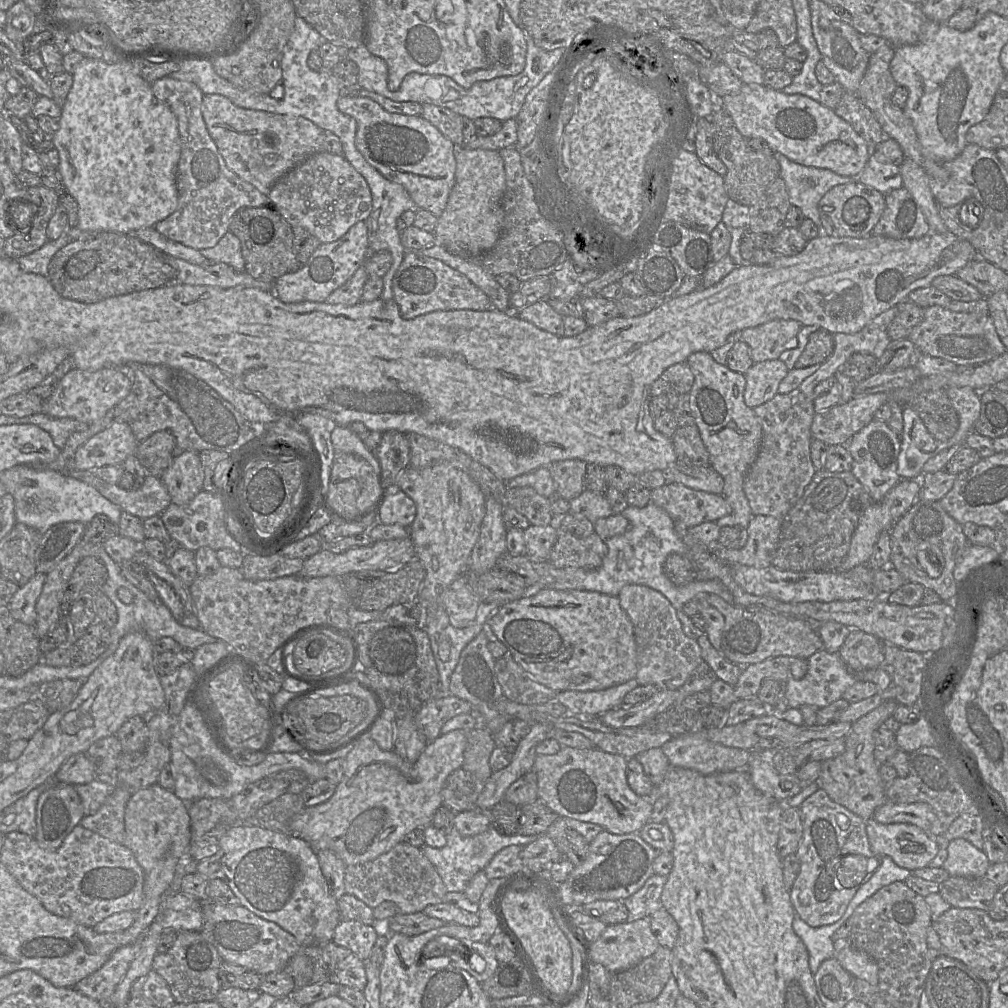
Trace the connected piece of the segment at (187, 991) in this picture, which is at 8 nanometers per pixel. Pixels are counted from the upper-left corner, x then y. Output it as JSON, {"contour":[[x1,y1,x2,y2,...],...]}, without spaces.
{"contour":[[179,932,172,947,166,953,154,956,152,970,167,983,177,1004,213,1001,222,989,219,970,223,960,213,944,200,932]]}

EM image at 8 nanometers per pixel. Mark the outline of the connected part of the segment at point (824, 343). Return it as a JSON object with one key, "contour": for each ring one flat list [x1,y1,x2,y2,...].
{"contour":[[802,325,794,346,785,350,785,353,794,354,795,351,804,351,796,362,796,368,805,368,821,365,833,354,835,349,834,334,816,325]]}

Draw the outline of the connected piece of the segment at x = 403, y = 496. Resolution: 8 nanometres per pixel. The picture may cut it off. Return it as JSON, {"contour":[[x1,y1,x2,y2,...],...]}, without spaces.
{"contour":[[390,486,390,492,380,507,378,522,383,524,399,524,410,528,415,517,415,502,400,488]]}

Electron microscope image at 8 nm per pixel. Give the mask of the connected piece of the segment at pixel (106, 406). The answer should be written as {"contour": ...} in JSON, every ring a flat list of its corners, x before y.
{"contour":[[106,367,95,372,71,369,59,381,53,394,44,401,43,413,53,418,71,418,88,425,115,408,131,391,129,373,122,367]]}

